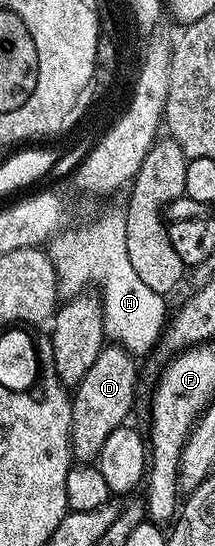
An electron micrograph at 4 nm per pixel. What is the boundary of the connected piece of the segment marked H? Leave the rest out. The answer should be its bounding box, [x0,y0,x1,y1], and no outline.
[49,209,169,356]

